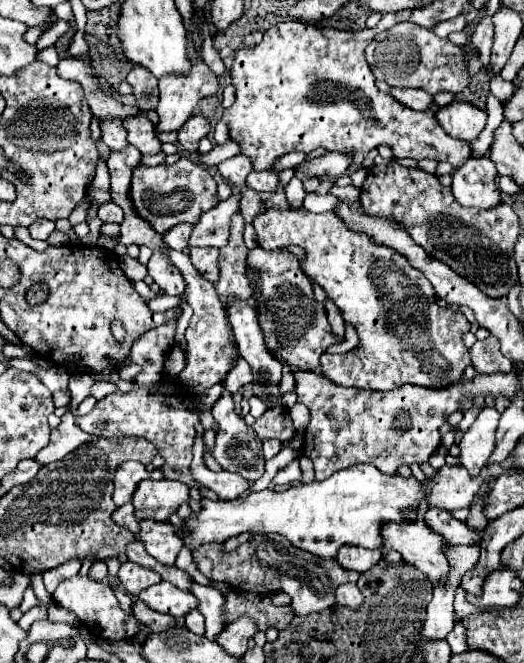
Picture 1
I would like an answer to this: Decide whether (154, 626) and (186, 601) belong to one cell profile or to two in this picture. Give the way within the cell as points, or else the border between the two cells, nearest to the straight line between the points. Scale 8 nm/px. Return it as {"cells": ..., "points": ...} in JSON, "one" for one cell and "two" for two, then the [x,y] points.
{"cells":"two","points":[[138,598],[141,599],[151,610],[154,610],[158,613],[169,615],[170,617],[174,617]]}

